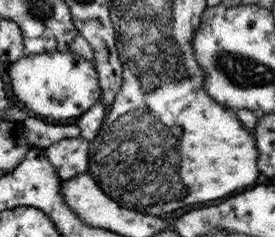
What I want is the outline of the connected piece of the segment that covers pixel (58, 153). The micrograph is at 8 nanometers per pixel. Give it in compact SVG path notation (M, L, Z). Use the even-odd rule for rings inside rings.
M78 135L59 139L43 151L59 179L65 180L87 172L90 162L88 147L89 142Z

